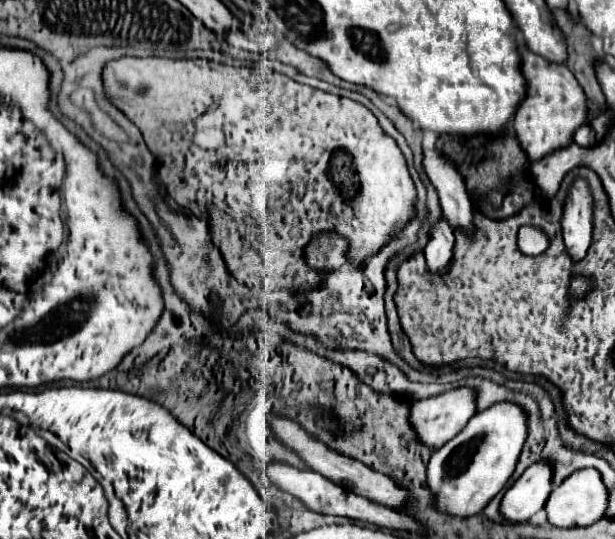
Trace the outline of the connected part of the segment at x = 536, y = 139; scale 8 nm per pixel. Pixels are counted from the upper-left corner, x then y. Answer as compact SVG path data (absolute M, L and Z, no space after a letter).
M519 36L519 50L521 50L521 70L529 82L529 90L527 90L525 100L515 112L513 130L529 162L537 162L537 160L543 160L547 154L573 144L575 126L587 124L587 114L589 114L587 96L567 66L553 64L533 54L525 46L525 40L521 36Z

